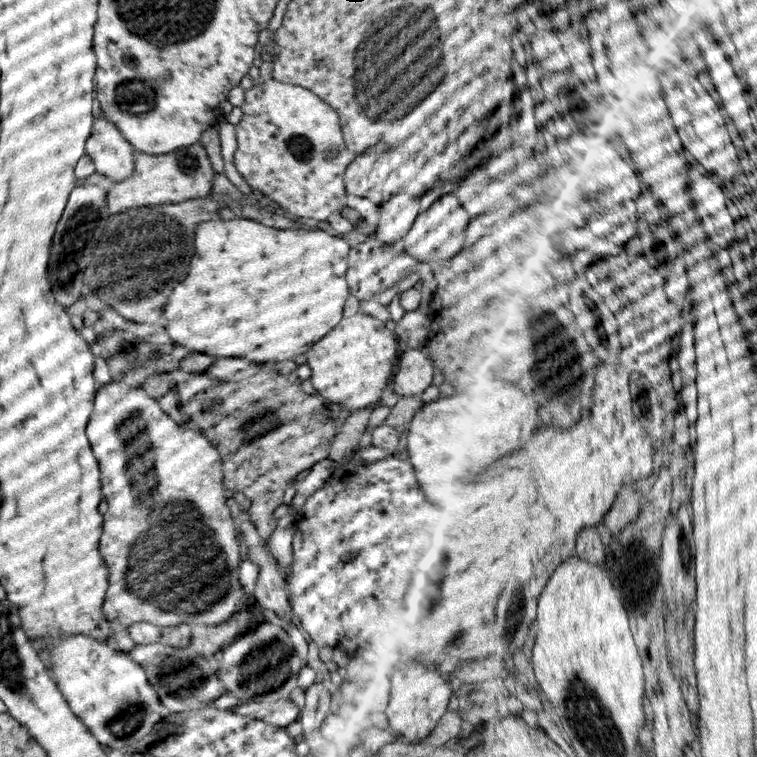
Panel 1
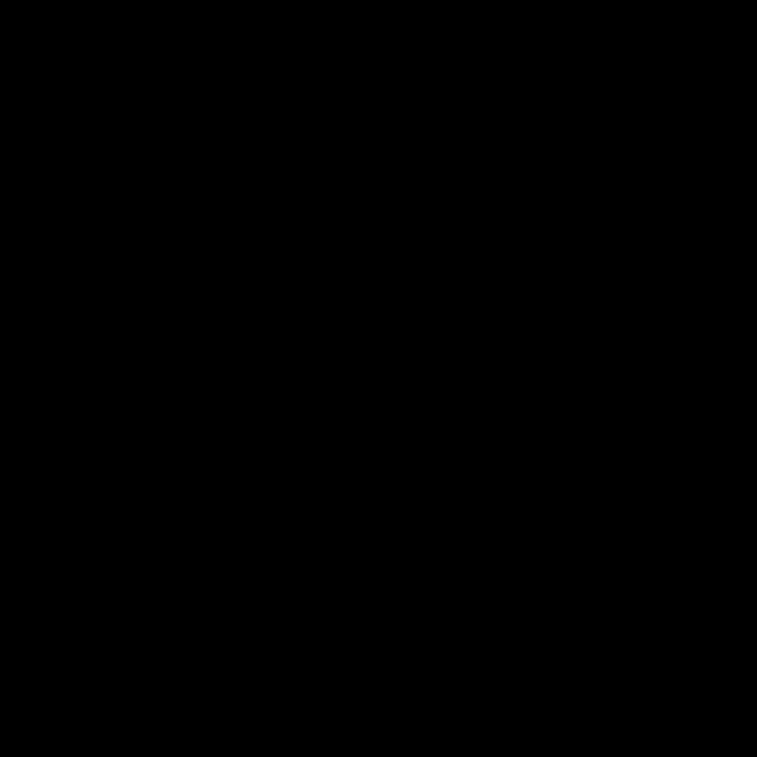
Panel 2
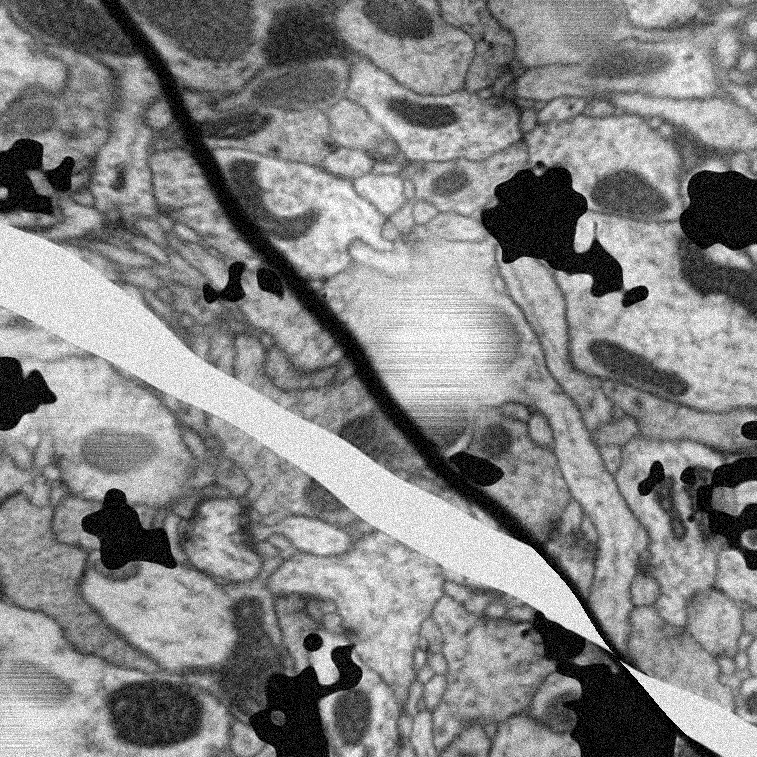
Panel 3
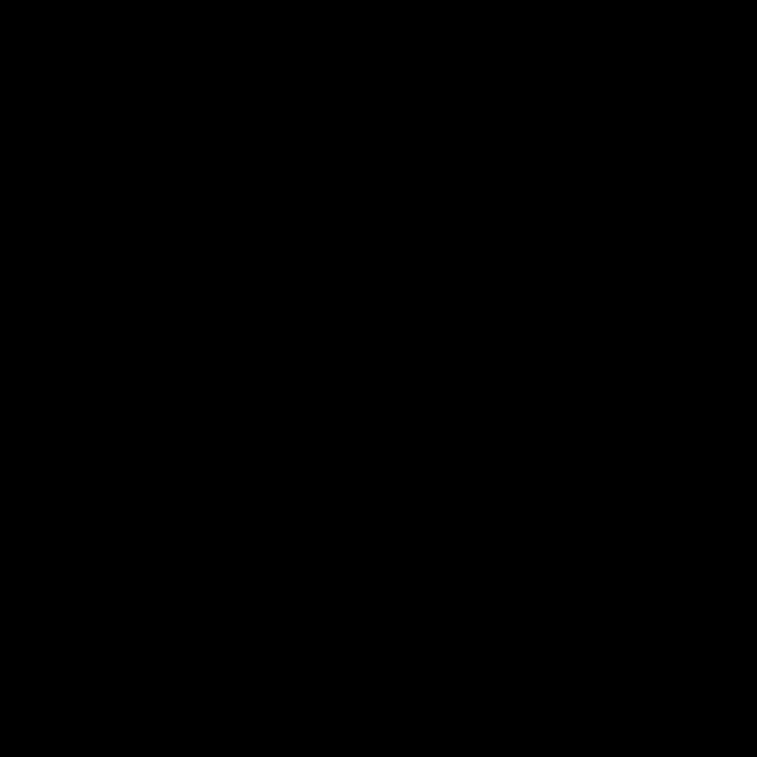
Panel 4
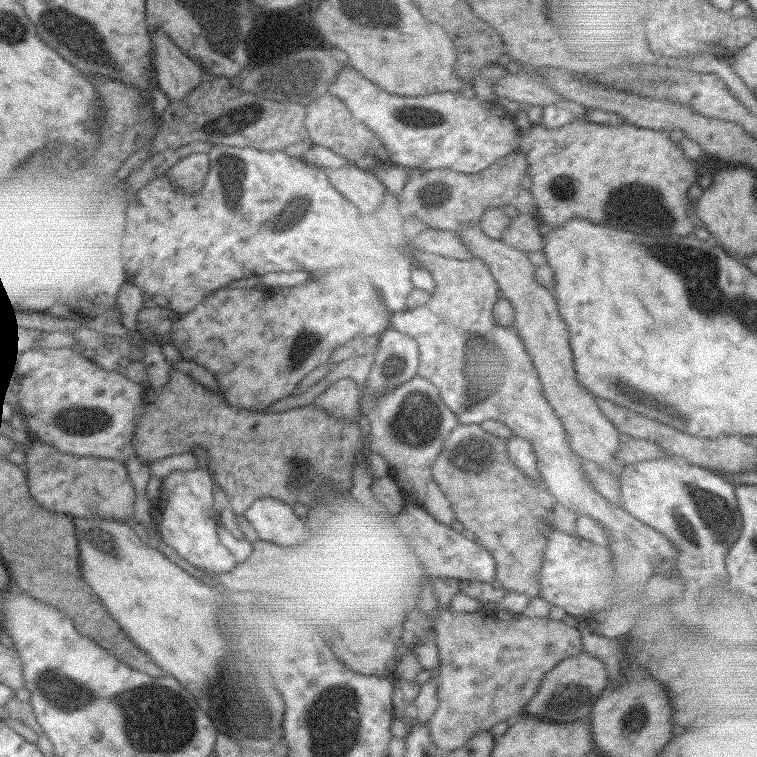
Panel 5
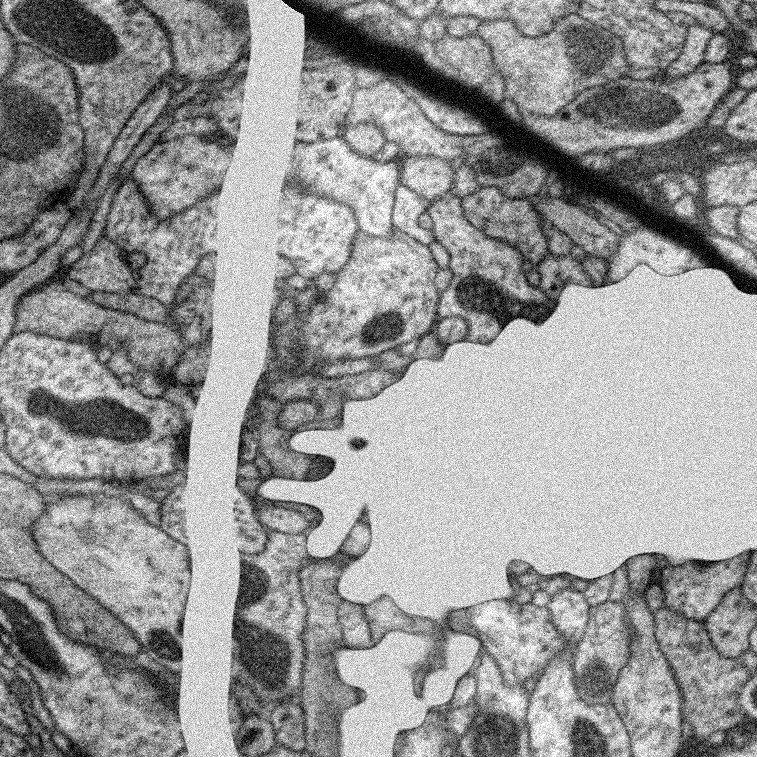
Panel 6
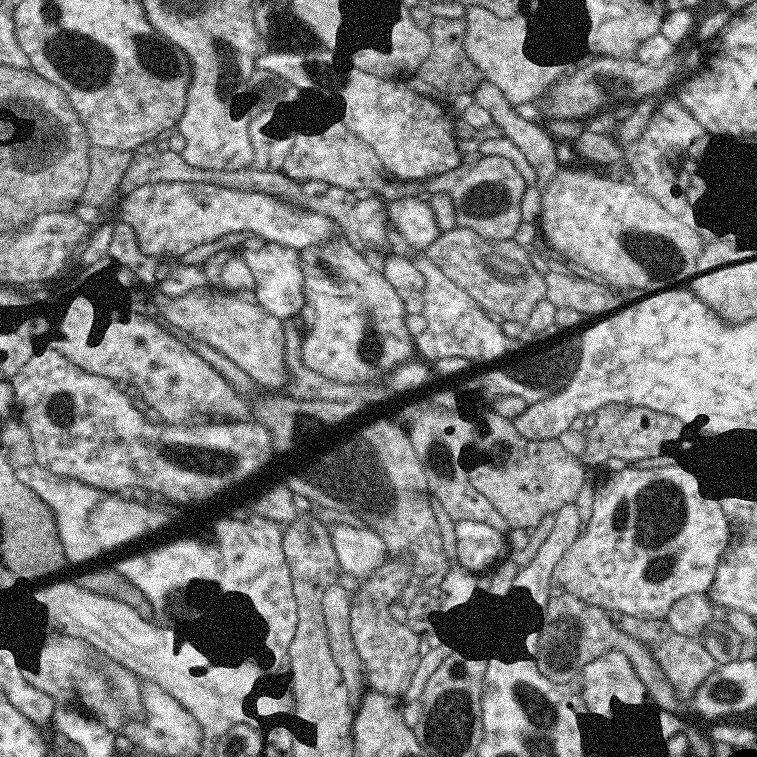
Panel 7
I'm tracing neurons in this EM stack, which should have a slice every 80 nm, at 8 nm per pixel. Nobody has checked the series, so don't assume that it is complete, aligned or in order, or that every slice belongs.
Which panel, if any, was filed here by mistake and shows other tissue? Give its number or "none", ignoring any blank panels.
1

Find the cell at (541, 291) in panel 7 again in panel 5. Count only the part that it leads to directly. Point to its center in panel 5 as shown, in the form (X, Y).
(445, 244)

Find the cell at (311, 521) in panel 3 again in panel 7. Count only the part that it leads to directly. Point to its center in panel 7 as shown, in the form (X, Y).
(360, 553)

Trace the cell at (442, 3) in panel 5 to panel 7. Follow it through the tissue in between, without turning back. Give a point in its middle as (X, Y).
(446, 67)

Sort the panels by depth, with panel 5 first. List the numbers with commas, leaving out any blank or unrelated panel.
5, 3, 6, 7

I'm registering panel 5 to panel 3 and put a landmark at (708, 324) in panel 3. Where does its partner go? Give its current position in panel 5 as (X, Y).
(716, 354)

